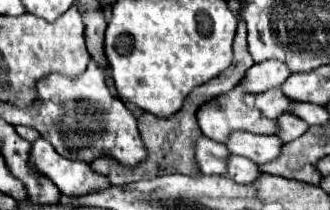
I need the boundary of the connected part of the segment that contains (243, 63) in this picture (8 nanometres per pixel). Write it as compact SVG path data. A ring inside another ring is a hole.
M242 16L238 18L238 30L236 30L236 38L234 38L234 58L232 58L232 66L226 68L222 74L218 74L216 78L208 80L206 84L194 88L182 108L170 116L170 118L158 118L150 112L142 112L138 116L138 130L140 130L140 138L148 150L148 158L146 162L140 162L138 166L118 166L118 162L114 162L114 158L98 158L92 162L92 168L104 176L108 176L110 184L112 186L120 186L120 184L128 184L128 182L136 182L136 180L142 180L142 178L154 178L154 176L164 176L164 174L188 174L188 176L194 176L198 174L198 166L194 162L194 142L196 138L200 136L200 128L198 128L198 122L196 122L196 110L202 102L206 102L208 98L214 98L214 96L220 96L228 90L232 90L240 80L242 76L246 74L246 70L254 64L254 60L250 58L250 52L248 52L248 44L246 44L246 22L242 22Z

